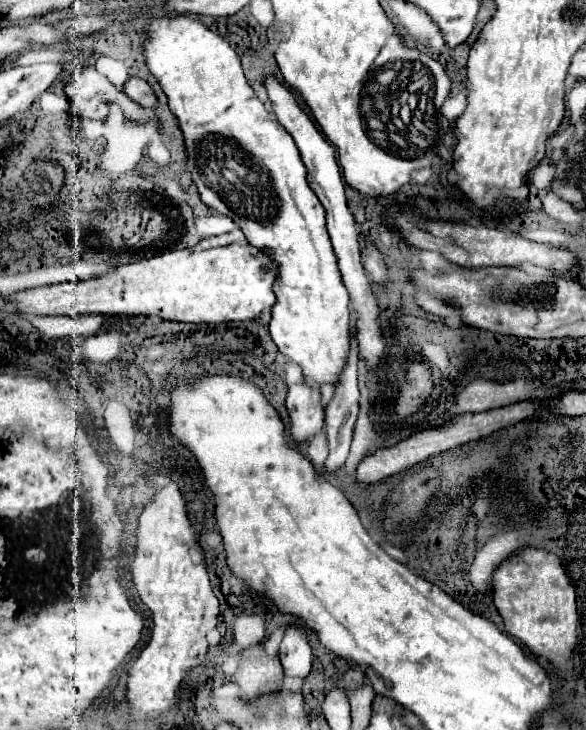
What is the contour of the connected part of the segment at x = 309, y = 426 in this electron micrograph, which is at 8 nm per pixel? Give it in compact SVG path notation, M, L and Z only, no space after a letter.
M296 384L288 388L286 408L290 414L290 434L296 444L312 440L322 432L324 410L320 404L320 392L310 384Z

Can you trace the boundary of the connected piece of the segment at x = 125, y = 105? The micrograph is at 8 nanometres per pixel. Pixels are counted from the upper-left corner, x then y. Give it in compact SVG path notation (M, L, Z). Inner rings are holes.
M94 66L82 68L66 84L64 92L72 102L72 120L94 118L104 120L108 116L108 104L120 104L124 116L134 122L144 122L144 108L140 108L132 98L128 98L106 76L102 76Z

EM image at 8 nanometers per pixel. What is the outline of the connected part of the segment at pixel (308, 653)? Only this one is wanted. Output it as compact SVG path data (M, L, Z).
M296 624L288 626L284 640L280 644L280 660L286 676L300 676L300 678L308 676L312 666L312 648L308 642L306 628Z

